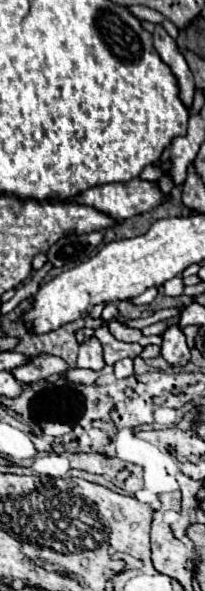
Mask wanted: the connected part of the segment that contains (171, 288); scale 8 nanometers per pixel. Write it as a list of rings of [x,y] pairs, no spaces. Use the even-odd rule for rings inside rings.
[[[178,275],[178,277],[174,277],[174,279],[168,279],[162,287],[164,287],[164,293],[166,293],[166,295],[170,295],[170,297],[178,297],[178,295],[182,295],[182,289],[184,289],[184,285],[182,285],[182,277]]]

